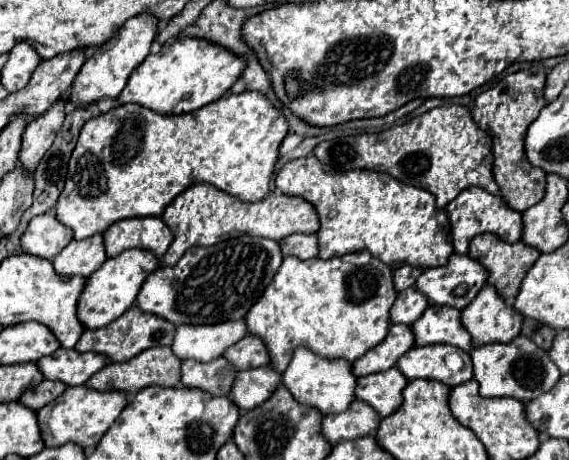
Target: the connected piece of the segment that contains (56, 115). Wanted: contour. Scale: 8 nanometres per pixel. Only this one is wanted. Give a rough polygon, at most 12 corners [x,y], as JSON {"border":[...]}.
{"border":[[65,101],[23,131],[19,163],[33,175],[65,119]]}

